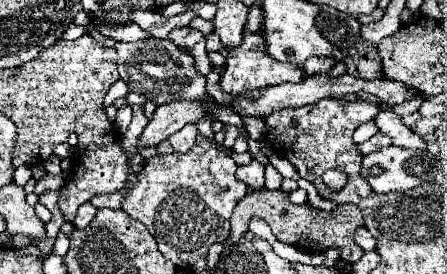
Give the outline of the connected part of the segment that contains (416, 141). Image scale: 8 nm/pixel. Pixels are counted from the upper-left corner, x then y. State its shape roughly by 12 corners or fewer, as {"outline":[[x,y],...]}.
{"outline":[[386,106],[374,124],[392,138],[394,146],[426,148],[410,132],[394,106]]}

